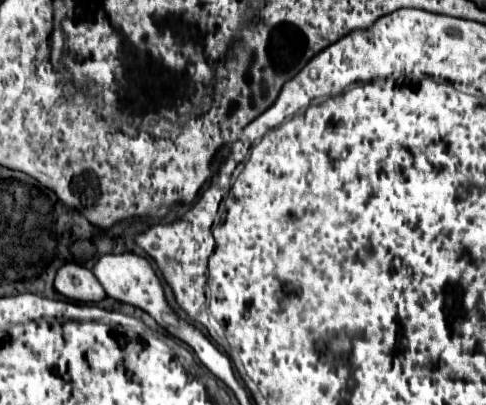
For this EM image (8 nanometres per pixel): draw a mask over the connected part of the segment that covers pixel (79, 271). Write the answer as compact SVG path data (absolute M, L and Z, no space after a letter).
M65 263L55 277L55 289L71 299L71 301L81 301L81 303L97 303L105 297L103 287L99 287L99 281L95 275L77 265L77 263Z

